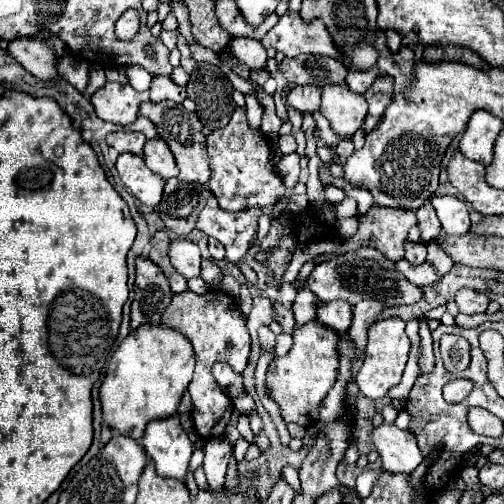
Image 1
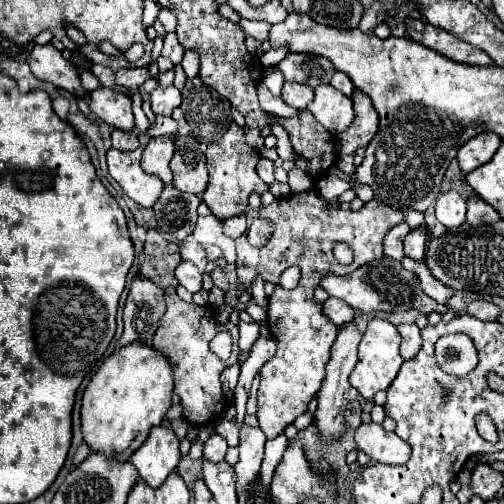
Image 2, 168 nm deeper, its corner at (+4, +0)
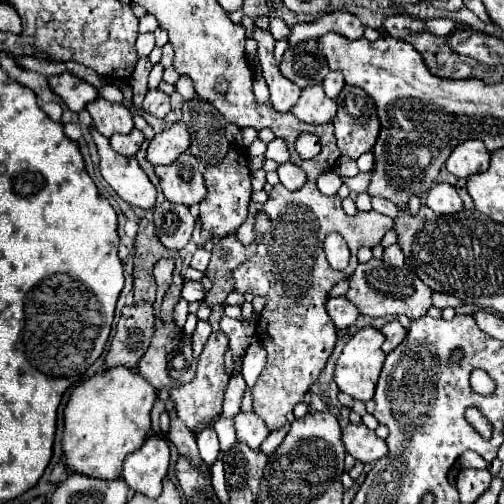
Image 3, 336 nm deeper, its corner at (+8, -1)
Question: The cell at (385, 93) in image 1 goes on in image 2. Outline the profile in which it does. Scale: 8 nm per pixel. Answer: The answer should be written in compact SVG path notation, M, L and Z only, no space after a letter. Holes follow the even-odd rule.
M354 89L352 93L352 103L354 103L354 121L352 125L338 135L338 153L340 155L354 155L356 149L366 147L372 137L378 131L378 113L370 101L368 95L364 95L362 91Z

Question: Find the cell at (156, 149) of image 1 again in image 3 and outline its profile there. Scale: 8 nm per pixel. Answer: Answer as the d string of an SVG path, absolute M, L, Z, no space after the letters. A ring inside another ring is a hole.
M176 122L152 138L146 150L146 160L152 166L172 164L190 146L190 134L184 122Z

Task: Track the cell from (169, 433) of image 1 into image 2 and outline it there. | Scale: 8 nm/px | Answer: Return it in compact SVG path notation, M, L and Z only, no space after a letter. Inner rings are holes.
M170 427L152 429L148 441L130 457L130 463L138 469L140 477L152 487L158 489L164 479L176 469L180 461L180 441Z

